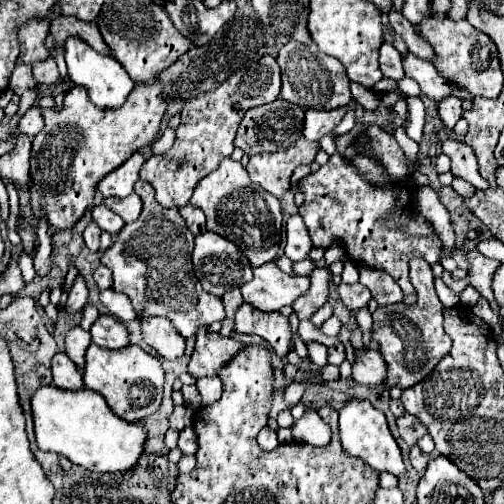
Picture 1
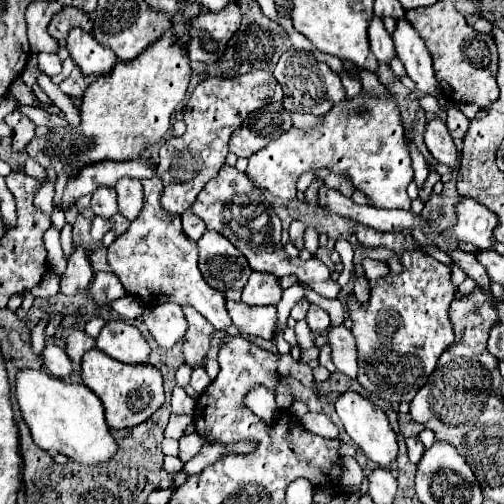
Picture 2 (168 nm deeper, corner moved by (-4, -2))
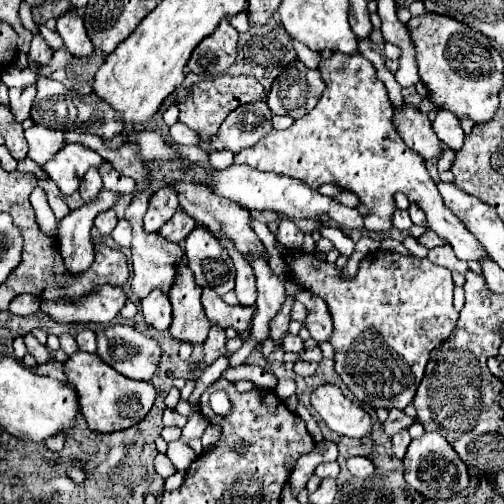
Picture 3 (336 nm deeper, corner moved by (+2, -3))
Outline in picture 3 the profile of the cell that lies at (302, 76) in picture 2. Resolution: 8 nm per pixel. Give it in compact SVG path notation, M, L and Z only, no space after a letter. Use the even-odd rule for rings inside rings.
M300 60L288 66L272 84L268 94L268 108L274 114L302 118L320 100L326 84L318 70L306 68Z

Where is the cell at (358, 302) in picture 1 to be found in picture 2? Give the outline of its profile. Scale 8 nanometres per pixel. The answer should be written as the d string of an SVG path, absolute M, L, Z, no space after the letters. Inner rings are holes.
M224 165L220 169L220 173L210 179L204 189L200 191L200 195L196 197L194 205L192 205L192 213L198 215L208 229L222 233L226 239L230 239L230 243L242 251L242 255L248 259L248 265L252 271L262 271L262 273L272 273L276 277L284 277L284 275L298 275L298 279L306 285L310 285L318 295L322 297L338 297L338 293L342 291L342 287L332 281L330 271L326 269L326 265L320 259L310 259L310 261L302 261L302 259L290 259L284 251L284 245L280 243L280 233L282 233L282 223L280 217L276 215L272 203L266 201L266 197L262 195L262 191L244 175L240 173L236 167ZM266 215L266 221L262 225L262 229L252 227L252 221Z

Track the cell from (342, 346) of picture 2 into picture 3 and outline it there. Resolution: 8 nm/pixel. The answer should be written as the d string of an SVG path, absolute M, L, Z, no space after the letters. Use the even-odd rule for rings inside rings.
M308 290L296 292L296 300L306 306L308 316L304 320L304 326L308 328L310 336L318 342L330 340L330 336L332 336L332 318L330 318L326 302L320 296L316 296L314 292L308 292Z

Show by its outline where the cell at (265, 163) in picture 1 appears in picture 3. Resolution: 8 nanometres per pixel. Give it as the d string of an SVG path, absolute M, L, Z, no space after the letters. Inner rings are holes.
M332 52L328 60L320 62L318 70L326 82L326 90L316 108L308 112L308 116L294 120L288 130L272 130L260 144L238 152L234 158L236 164L292 176L310 188L332 182L354 192L360 202L370 208L370 214L364 218L368 231L386 231L392 227L392 214L396 211L394 194L404 192L410 204L418 204L424 210L428 228L444 238L460 260L480 262L482 258L488 258L482 244L472 238L456 214L444 206L442 196L426 170L424 158L418 152L412 152L398 136L392 124L394 112L386 86L376 78L372 62L360 52L354 52L352 56Z

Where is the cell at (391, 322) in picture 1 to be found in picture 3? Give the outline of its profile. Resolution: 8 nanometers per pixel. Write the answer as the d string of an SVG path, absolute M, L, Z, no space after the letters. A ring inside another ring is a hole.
M284 250L282 258L288 268L288 278L292 278L302 288L318 294L328 304L334 322L334 332L330 340L334 348L334 368L346 388L356 396L356 400L372 408L404 410L414 400L430 352L438 344L442 344L456 328L458 312L452 306L454 284L450 270L432 264L428 258L376 250L364 256L356 274L346 280L336 264L318 260L314 254L306 254L302 250Z

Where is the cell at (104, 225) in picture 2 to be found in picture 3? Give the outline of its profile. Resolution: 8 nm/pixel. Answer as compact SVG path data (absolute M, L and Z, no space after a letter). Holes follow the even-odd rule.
M106 210L106 212L98 214L96 220L94 220L94 226L98 228L98 232L102 236L108 236L114 230L114 226L116 226L116 212L114 210Z

